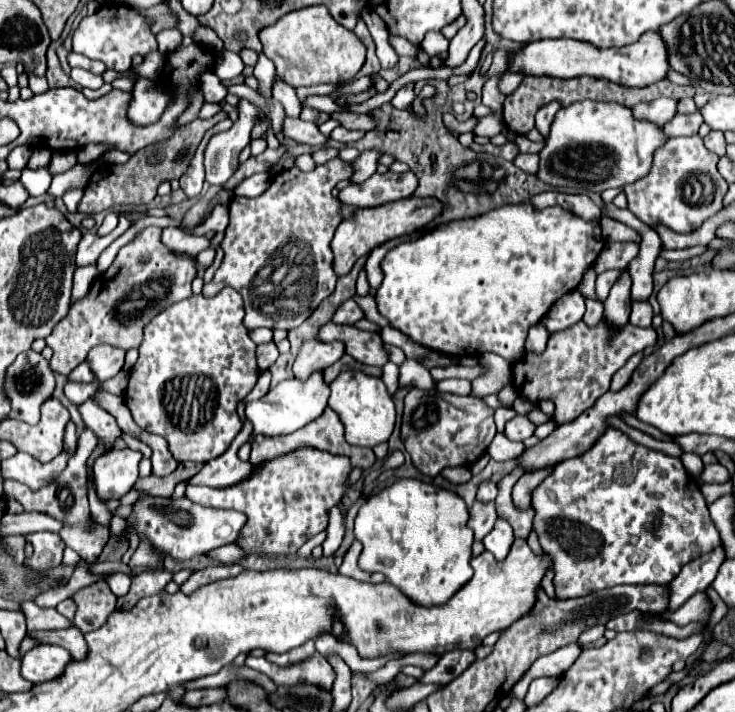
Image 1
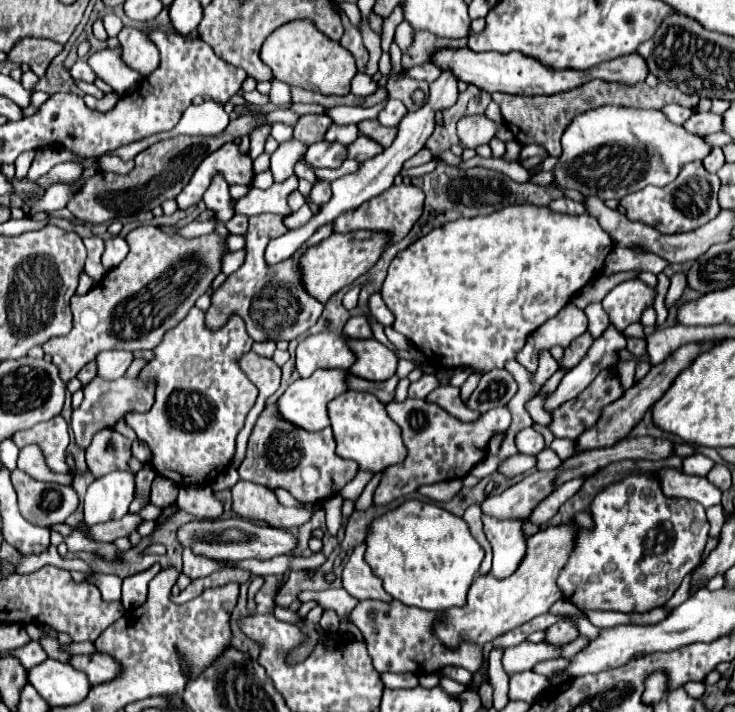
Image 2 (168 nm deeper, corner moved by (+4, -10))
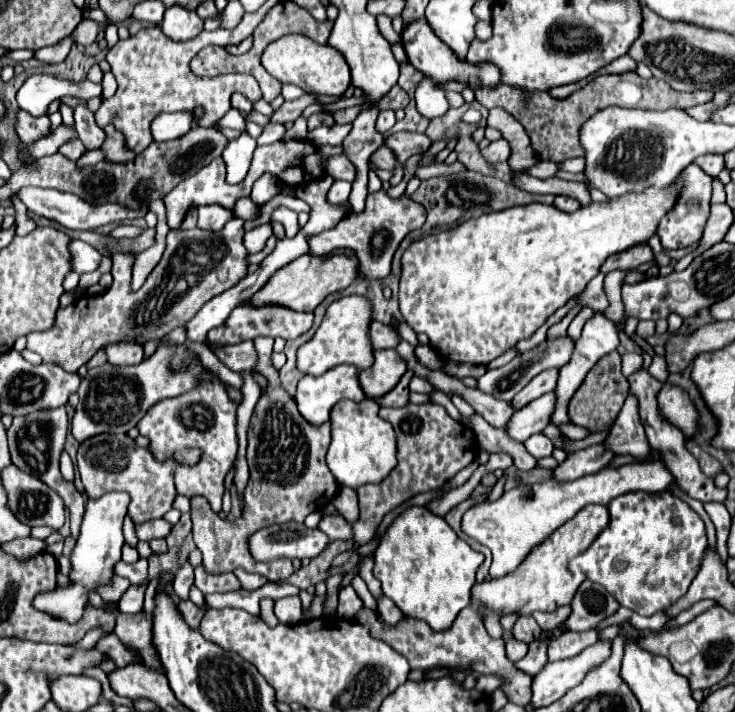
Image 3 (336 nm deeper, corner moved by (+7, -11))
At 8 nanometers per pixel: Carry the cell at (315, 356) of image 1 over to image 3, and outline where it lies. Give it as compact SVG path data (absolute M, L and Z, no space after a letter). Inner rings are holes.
M343 296L343 298L335 300L327 308L325 318L323 318L319 330L315 332L315 336L299 348L297 368L303 374L313 374L313 376L321 376L323 372L327 372L339 364L353 364L359 370L369 368L375 362L373 346L369 340L369 326L373 322L371 314L373 314L371 302L365 296Z

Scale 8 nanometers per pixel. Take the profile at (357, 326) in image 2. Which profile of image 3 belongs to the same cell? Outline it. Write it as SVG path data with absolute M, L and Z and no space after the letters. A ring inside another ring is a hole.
M373 322L371 324L371 340L373 340L373 348L397 348L401 338L399 332L391 326L385 326L381 322Z

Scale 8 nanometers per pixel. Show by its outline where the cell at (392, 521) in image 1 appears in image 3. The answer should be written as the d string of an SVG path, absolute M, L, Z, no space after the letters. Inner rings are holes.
M423 506L407 508L385 532L381 544L375 552L375 576L383 586L383 594L395 602L395 606L409 618L427 622L433 630L447 630L457 614L471 604L471 588L475 584L475 572L483 564L483 554L475 552L467 542L463 542L451 526L429 512Z

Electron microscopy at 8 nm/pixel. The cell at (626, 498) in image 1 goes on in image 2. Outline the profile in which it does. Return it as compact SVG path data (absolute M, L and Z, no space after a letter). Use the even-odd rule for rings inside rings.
M630 473L608 487L600 489L592 503L590 515L594 521L592 529L576 531L574 549L568 563L560 571L558 587L562 597L580 609L602 609L602 611L650 611L664 605L682 579L700 565L706 539L708 539L708 519L704 507L690 499L666 497L662 493L660 481L654 473Z

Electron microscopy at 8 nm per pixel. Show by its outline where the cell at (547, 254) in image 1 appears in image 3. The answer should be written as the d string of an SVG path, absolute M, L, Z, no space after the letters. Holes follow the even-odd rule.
M673 180L665 188L647 188L643 192L631 190L607 202L591 202L571 214L549 204L513 206L467 220L451 230L425 236L413 242L401 258L401 314L415 332L425 332L429 336L431 346L441 358L451 362L489 364L519 340L529 338L557 308L583 292L611 254L647 244L649 238L657 234L661 216L675 206L679 190L679 180Z

